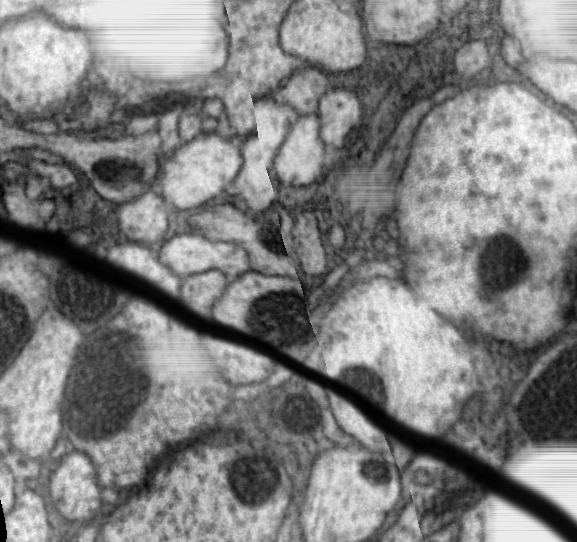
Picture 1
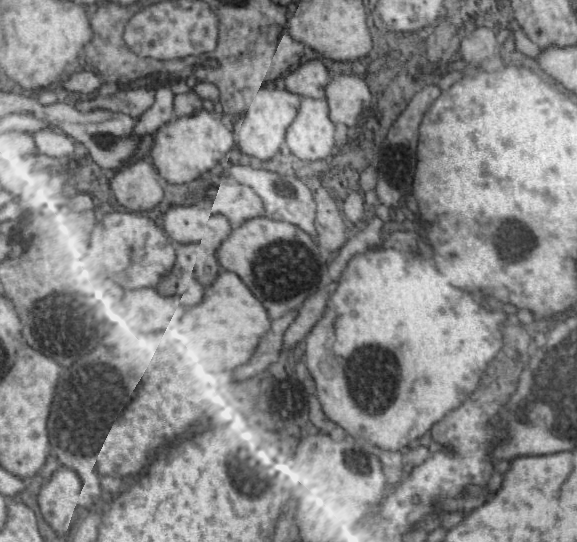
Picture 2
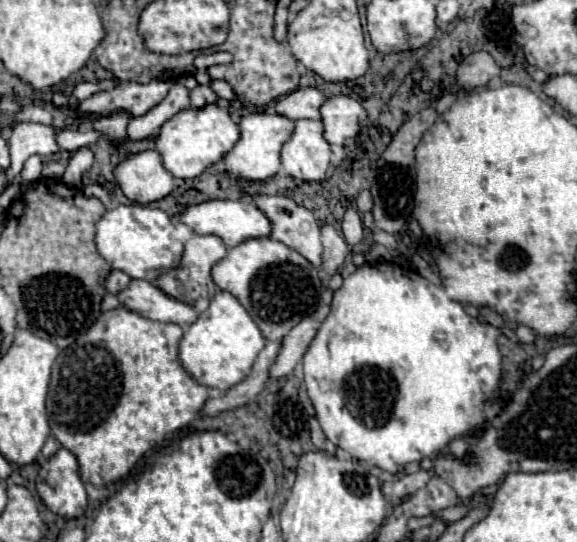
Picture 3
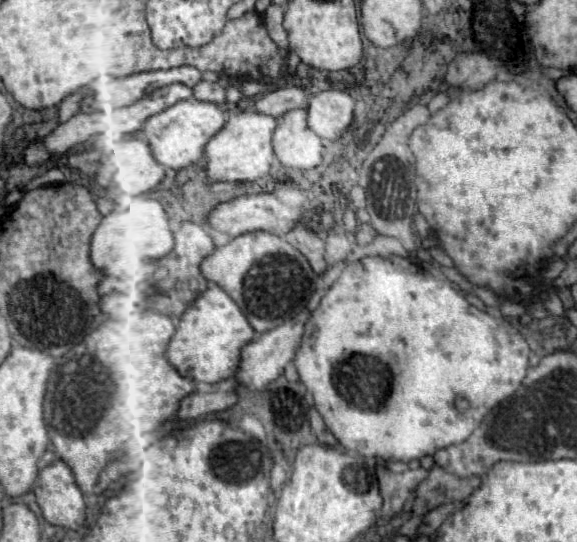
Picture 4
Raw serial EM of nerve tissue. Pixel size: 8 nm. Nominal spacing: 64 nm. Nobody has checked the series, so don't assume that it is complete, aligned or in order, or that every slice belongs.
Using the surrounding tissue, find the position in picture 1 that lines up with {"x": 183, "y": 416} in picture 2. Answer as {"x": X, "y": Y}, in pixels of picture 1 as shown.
{"x": 184, "y": 421}

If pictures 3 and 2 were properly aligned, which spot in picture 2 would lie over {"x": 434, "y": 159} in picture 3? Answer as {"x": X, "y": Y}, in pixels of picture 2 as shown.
{"x": 434, "y": 139}

